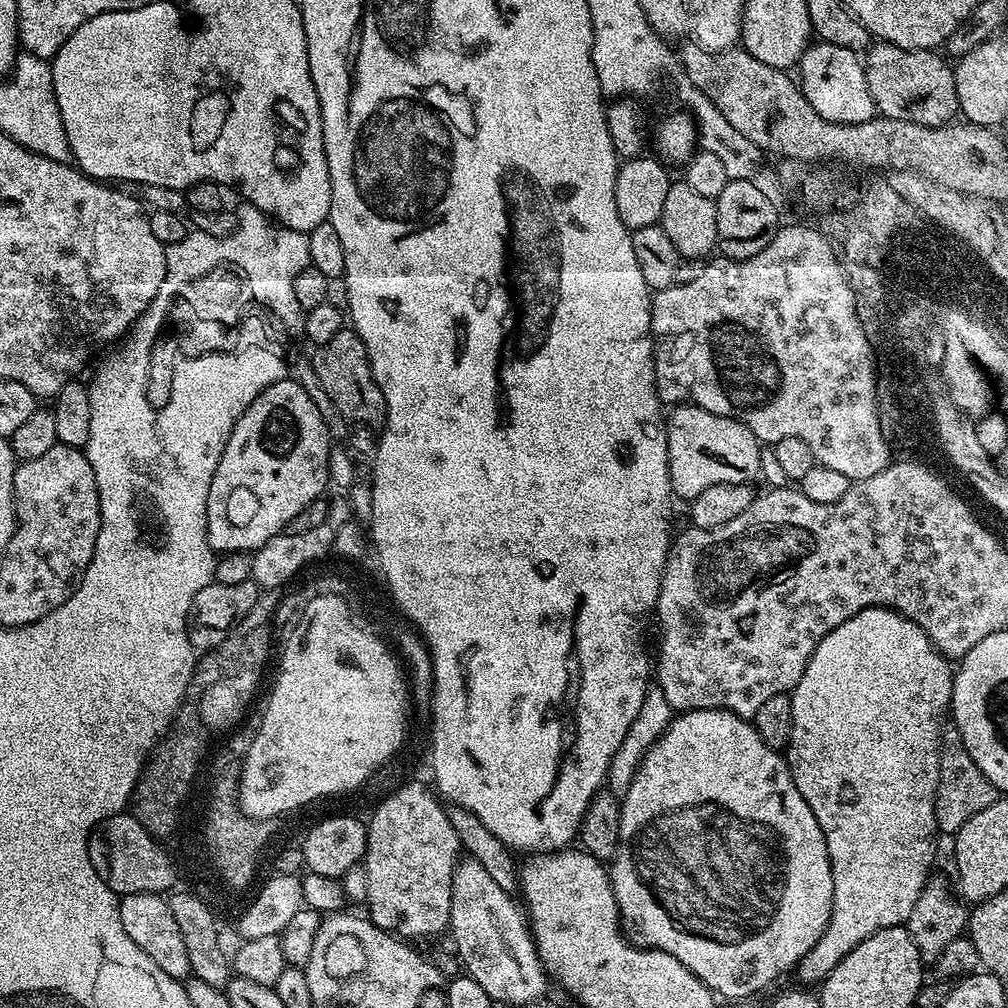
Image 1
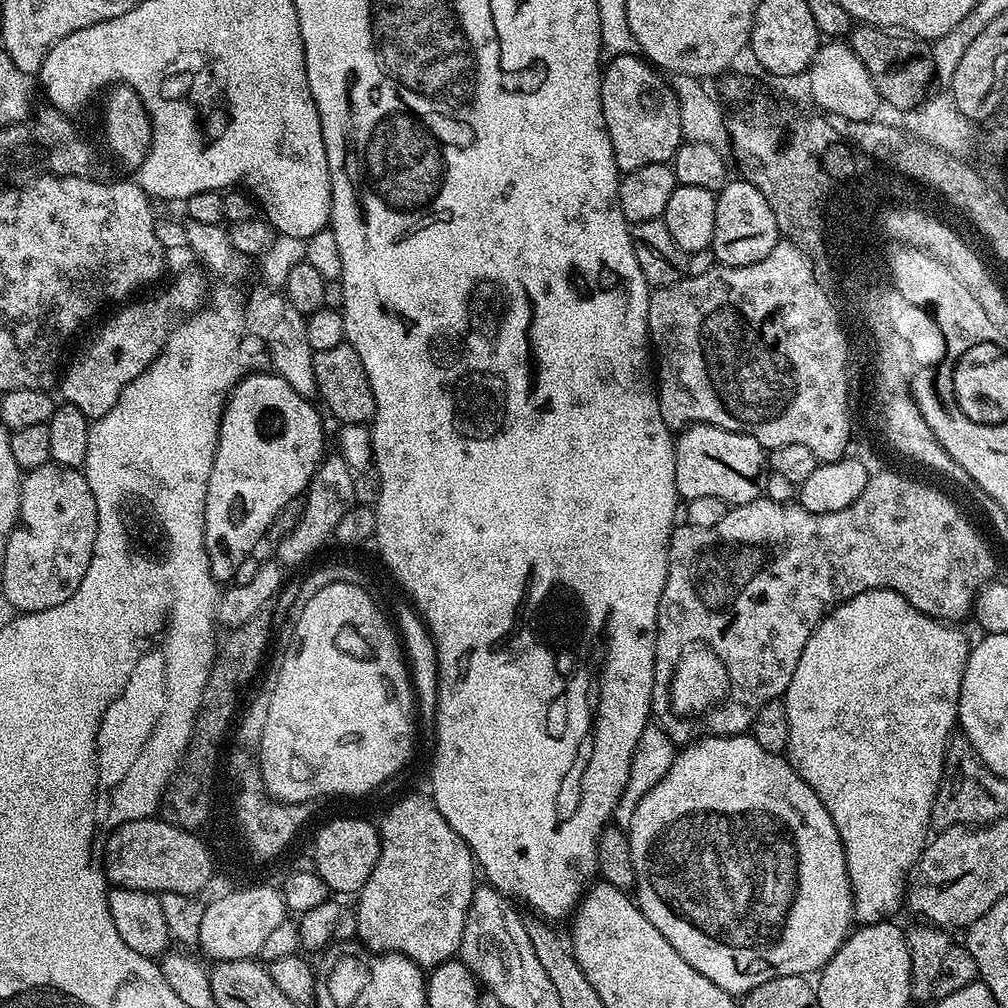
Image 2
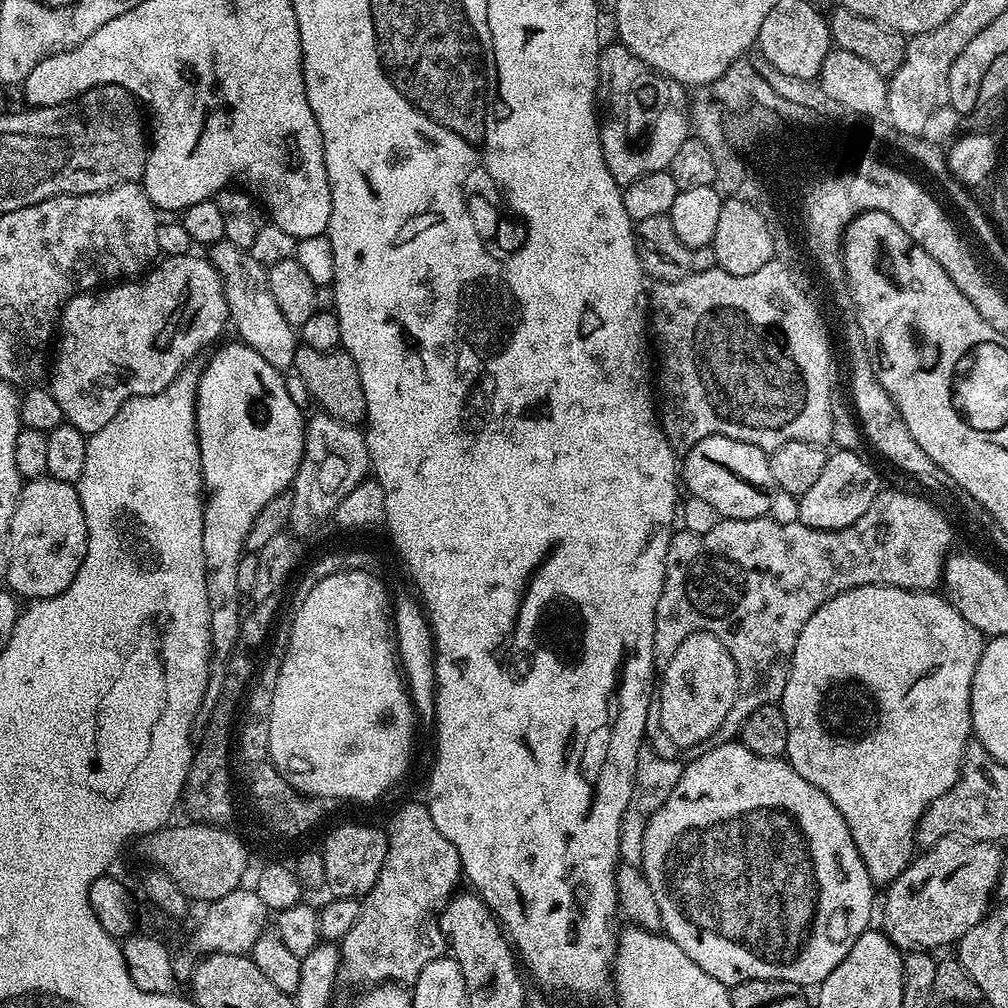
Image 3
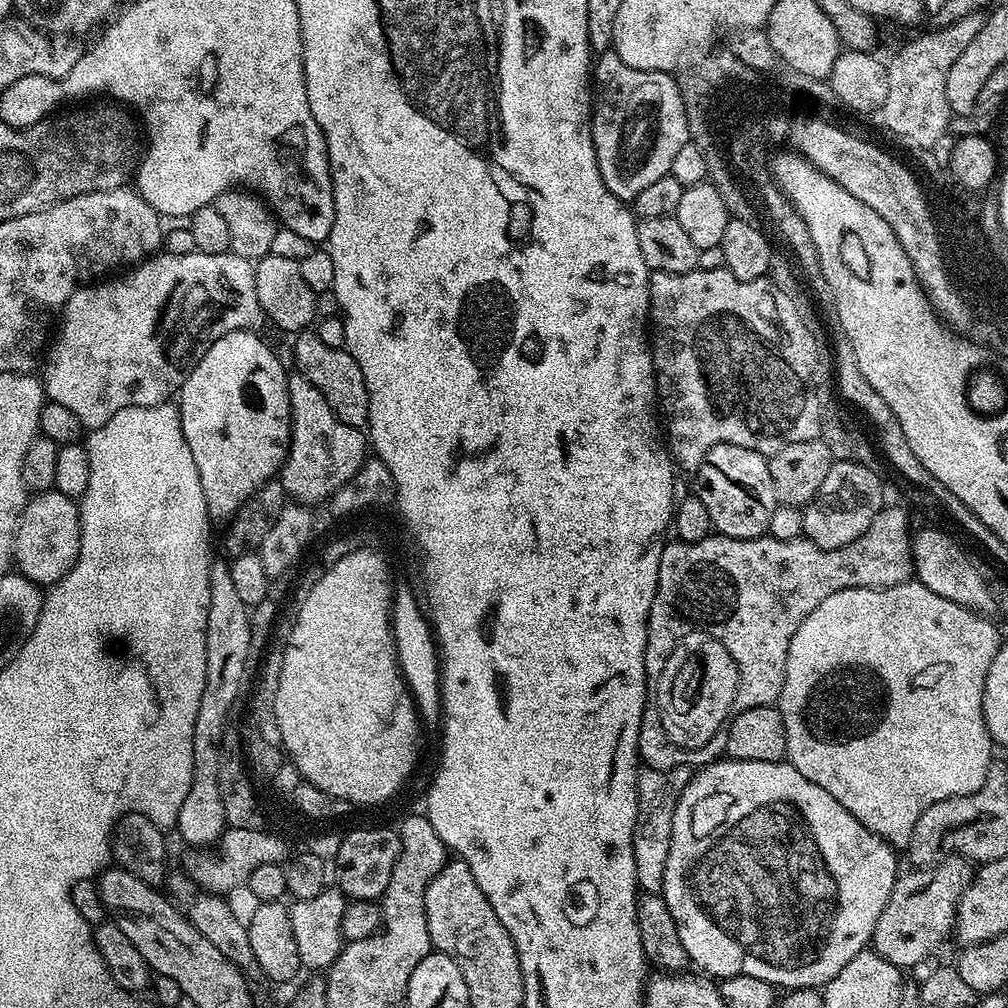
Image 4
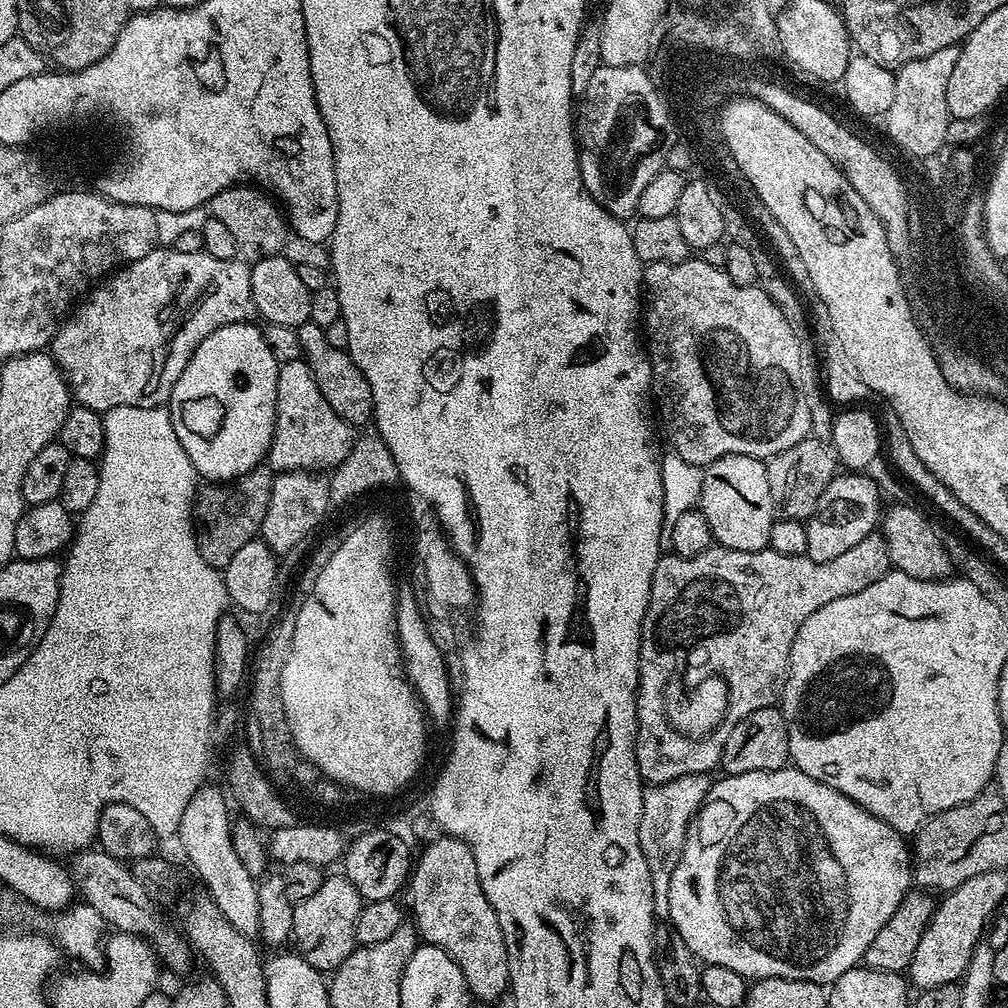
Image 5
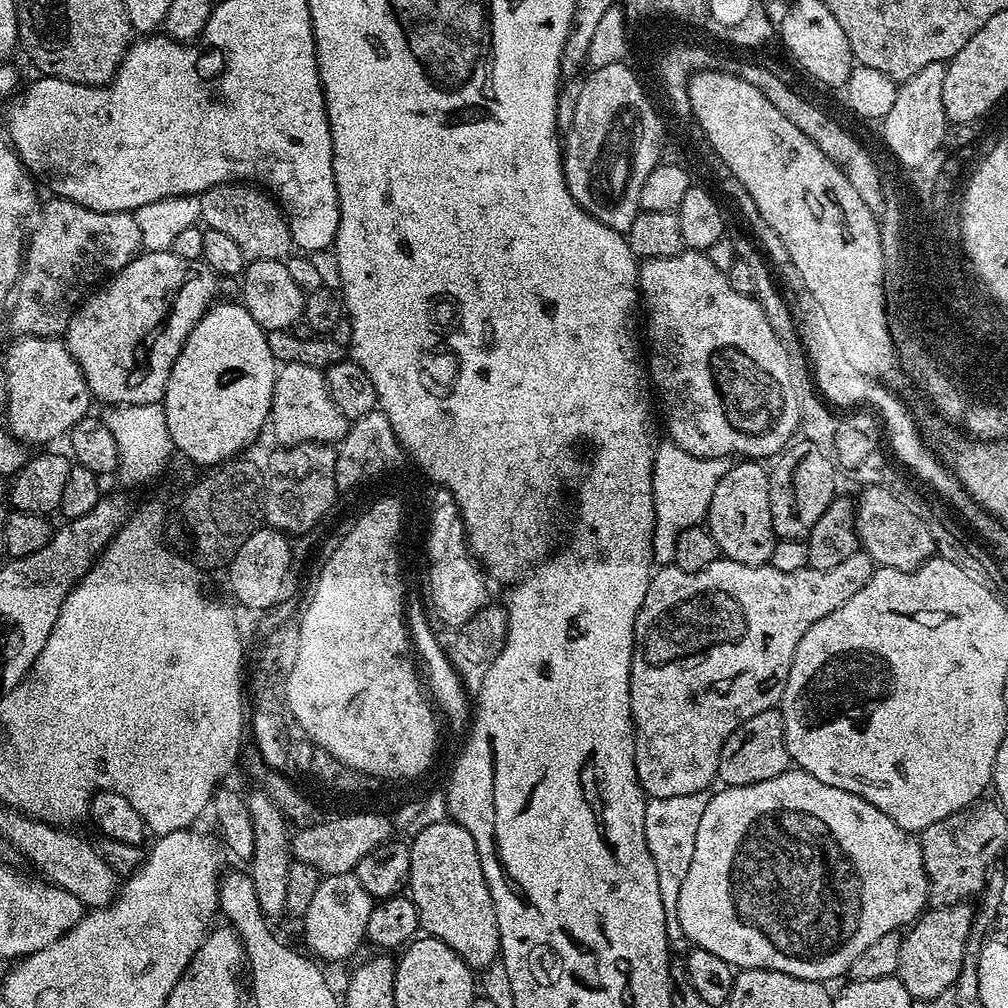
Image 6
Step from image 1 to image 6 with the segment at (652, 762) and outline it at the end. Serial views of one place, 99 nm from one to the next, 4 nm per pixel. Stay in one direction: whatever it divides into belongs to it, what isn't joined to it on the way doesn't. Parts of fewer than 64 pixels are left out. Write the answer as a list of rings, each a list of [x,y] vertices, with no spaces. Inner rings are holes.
[[[789,770],[757,784],[743,784],[740,788],[724,786],[721,792],[712,792],[708,805],[702,813],[702,822],[698,822],[698,834],[694,838],[694,858],[690,858],[690,870],[686,870],[686,878],[678,894],[678,922],[682,926],[685,937],[697,948],[710,950],[718,958],[722,958],[733,969],[765,968],[782,974],[790,974],[803,980],[829,982],[835,976],[844,976],[849,966],[878,938],[911,925],[925,911],[929,903],[928,875],[924,869],[924,859],[920,849],[920,841],[911,832],[904,831],[896,825],[882,810],[878,810],[861,796],[850,794],[841,788],[826,786],[818,782],[809,772]]]

